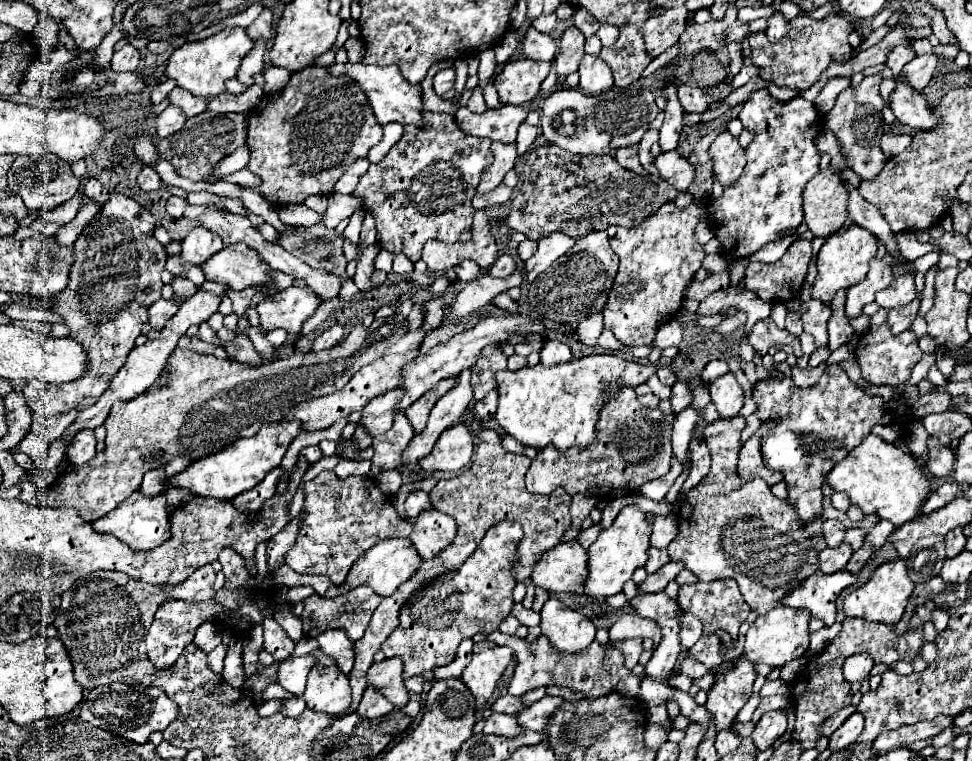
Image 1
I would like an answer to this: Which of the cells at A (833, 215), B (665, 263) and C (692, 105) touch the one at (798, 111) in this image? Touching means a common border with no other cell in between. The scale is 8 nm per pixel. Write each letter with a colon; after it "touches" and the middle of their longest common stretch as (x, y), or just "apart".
A: touches (802, 193)
B: touches (705, 207)
C: apart

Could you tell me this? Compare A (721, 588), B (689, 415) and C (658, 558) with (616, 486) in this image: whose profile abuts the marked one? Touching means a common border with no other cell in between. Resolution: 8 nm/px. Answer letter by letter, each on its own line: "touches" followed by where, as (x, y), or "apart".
A: apart
B: touches (671, 435)
C: apart

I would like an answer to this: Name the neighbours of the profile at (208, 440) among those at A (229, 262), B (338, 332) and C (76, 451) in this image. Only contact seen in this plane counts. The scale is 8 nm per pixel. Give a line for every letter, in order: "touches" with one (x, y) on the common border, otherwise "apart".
A: apart
B: touches (330, 347)
C: touches (84, 463)

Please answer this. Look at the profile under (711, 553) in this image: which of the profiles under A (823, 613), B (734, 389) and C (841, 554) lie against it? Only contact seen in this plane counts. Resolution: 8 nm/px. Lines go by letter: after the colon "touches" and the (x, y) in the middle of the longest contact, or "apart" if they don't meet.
A: touches (797, 585)
B: touches (730, 417)
C: touches (817, 562)

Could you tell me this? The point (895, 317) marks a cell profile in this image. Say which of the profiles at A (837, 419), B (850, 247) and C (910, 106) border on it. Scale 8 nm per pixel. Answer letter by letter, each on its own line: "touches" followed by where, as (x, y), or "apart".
A: apart
B: apart
C: apart

